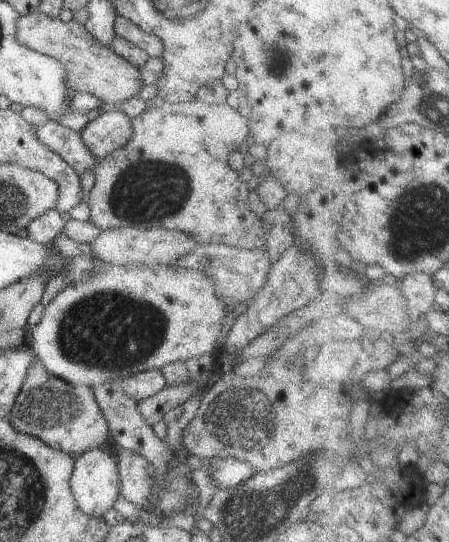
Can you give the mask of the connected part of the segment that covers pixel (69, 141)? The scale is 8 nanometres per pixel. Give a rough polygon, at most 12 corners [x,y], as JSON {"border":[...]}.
{"border":[[36,124],[36,141],[83,174],[98,163],[82,130]]}

